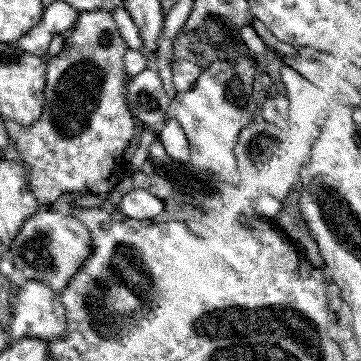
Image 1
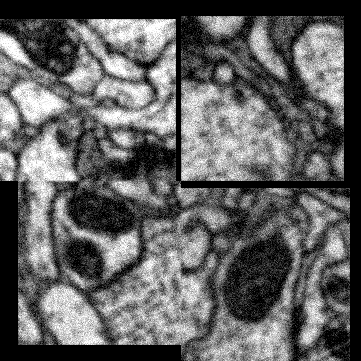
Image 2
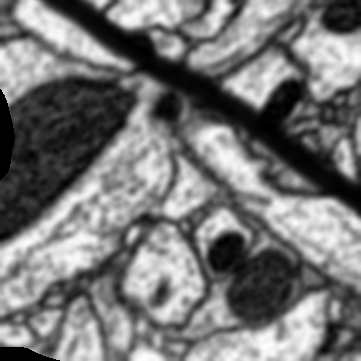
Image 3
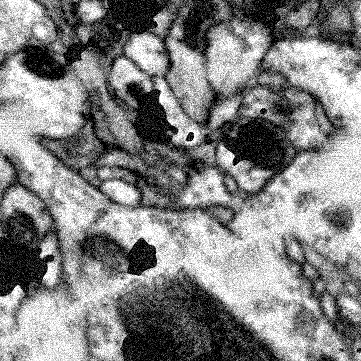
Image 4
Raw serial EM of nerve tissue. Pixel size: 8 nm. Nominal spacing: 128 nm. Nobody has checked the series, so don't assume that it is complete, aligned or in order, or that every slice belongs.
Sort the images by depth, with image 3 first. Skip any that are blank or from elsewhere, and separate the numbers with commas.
3, 4, 1, 2

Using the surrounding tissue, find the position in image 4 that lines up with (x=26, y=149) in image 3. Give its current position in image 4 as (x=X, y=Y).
(x=180, y=339)

